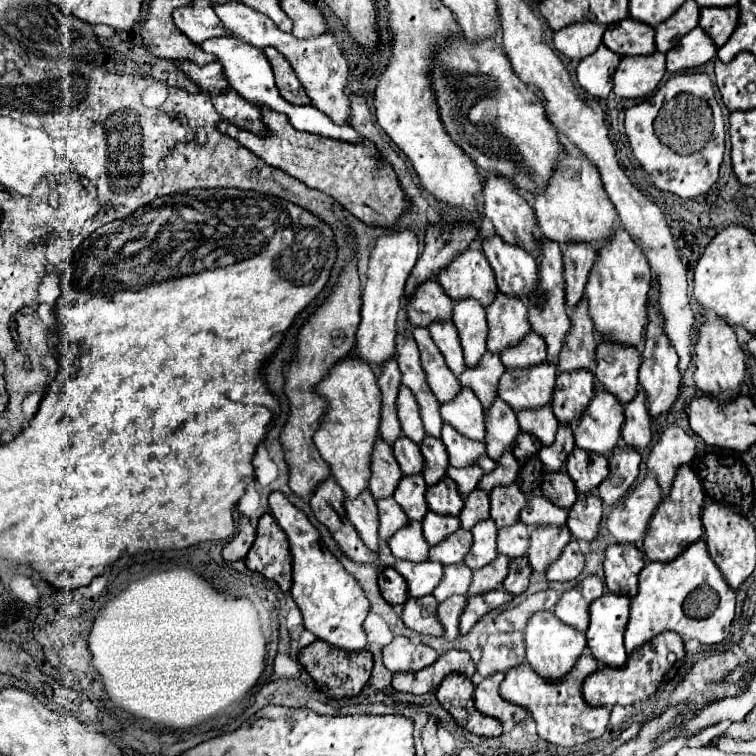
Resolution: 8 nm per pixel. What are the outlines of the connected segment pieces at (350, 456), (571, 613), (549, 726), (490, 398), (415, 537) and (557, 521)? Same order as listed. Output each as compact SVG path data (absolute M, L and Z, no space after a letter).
M354 356L340 360L326 380L318 386L318 392L328 398L330 406L322 420L320 430L314 434L314 444L322 458L330 464L332 476L342 486L346 498L358 498L364 490L368 490L368 478L372 476L372 452L378 440L378 426L380 426L380 388L374 370L356 360Z
M596 576L584 578L576 588L562 594L554 614L568 626L586 632L590 624L590 604L604 594L604 584Z
M584 654L580 656L580 662L576 662L574 670L566 674L560 682L548 682L540 678L528 664L518 666L516 670L510 670L500 684L500 696L508 702L520 704L528 712L532 712L532 718L538 724L538 736L544 738L550 744L556 746L580 746L594 738L600 738L608 728L610 708L594 708L588 706L582 696L582 684L584 680L598 670L598 662L594 656Z
M486 352L484 360L480 360L480 366L466 368L466 372L460 376L460 384L470 388L482 402L484 410L488 410L498 398L498 382L504 372L506 368L500 362L500 356Z
M410 522L408 526L400 528L394 538L390 538L390 550L396 558L408 560L408 562L424 562L428 560L430 544L426 542L422 534L420 522Z
M544 496L528 498L526 508L520 512L520 522L530 528L538 526L564 526L568 522L568 510L560 510Z

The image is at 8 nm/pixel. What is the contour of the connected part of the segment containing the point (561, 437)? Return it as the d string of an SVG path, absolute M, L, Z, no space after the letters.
M560 426L558 434L556 434L556 442L552 446L546 446L538 452L544 468L548 474L560 472L566 466L568 456L572 454L572 450L576 448L574 444L574 434L570 426Z

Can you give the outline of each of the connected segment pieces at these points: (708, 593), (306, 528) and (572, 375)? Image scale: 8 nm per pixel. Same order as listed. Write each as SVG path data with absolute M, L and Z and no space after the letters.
M704 540L688 546L668 564L648 562L640 572L638 594L630 600L630 622L624 638L626 652L632 654L666 630L696 638L702 644L718 644L730 632L736 604L734 598L734 590L726 586L718 566L708 556Z
M272 492L270 510L278 526L286 532L292 552L292 588L290 594L298 604L304 626L316 634L318 640L324 640L340 650L364 650L366 634L362 622L368 614L370 602L360 590L358 582L340 566L340 562L324 548L320 532L308 522L306 514L286 500L282 492Z
M588 370L562 372L556 378L552 410L560 424L574 424L582 418L584 408L594 398L594 374Z

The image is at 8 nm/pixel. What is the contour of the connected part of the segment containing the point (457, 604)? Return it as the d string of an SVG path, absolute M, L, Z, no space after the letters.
M456 596L440 602L438 606L438 618L444 626L444 638L446 640L456 640L460 634L460 614L466 608L466 596Z

